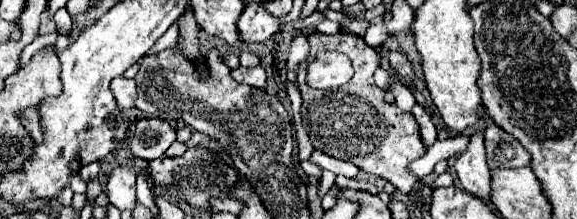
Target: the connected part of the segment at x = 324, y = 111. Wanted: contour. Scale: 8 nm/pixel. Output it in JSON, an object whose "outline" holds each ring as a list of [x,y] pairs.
{"outline":[[[339,31],[337,35],[315,33],[309,37],[309,43],[311,55],[335,49],[345,53],[355,69],[355,75],[349,83],[329,91],[317,91],[311,89],[305,79],[299,81],[299,91],[303,97],[301,119],[313,149],[323,151],[335,159],[351,161],[361,171],[389,181],[401,193],[409,193],[419,179],[407,169],[407,163],[425,155],[427,147],[421,141],[419,127],[411,113],[405,113],[397,105],[387,105],[383,101],[383,91],[373,81],[373,73],[379,67],[377,51],[369,47],[359,35],[349,31]]]}

